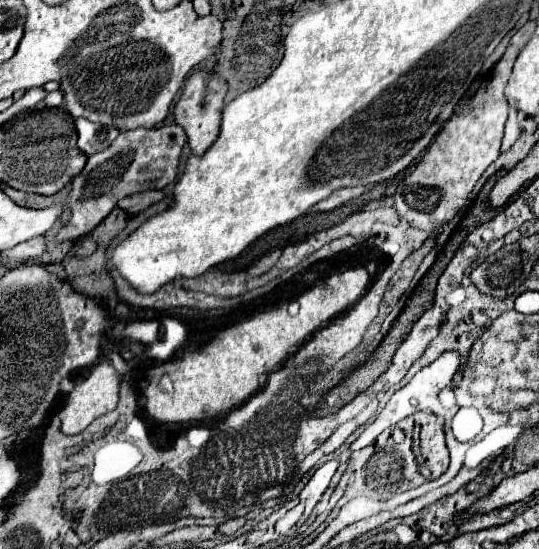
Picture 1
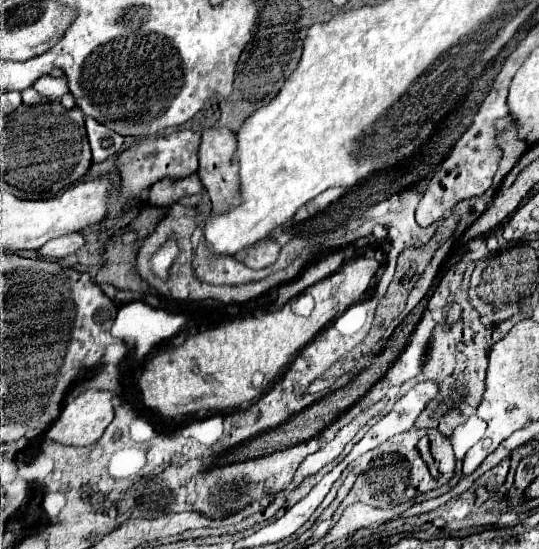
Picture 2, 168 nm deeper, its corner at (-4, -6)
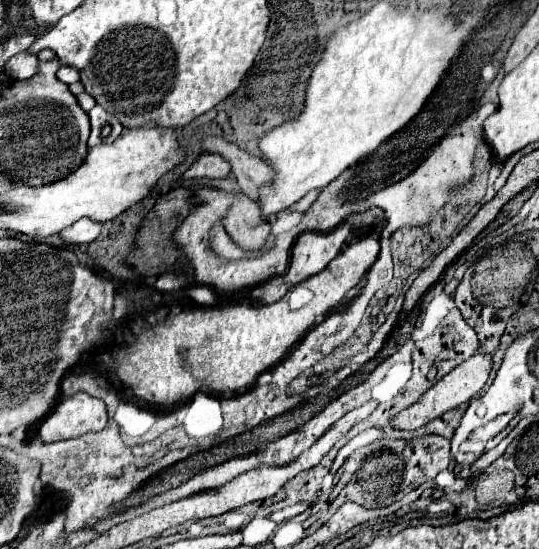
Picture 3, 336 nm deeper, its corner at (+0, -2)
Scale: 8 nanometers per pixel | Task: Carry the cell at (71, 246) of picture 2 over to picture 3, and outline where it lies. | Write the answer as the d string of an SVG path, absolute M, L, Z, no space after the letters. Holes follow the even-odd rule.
M80 219L72 227L66 227L60 235L64 243L82 245L82 243L92 243L100 235L100 229L102 229L102 223L92 219Z

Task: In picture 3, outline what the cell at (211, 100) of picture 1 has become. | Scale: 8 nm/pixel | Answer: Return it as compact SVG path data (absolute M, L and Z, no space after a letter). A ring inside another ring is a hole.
M246 195L236 197L236 203L222 223L228 235L244 249L262 247L270 233L270 223L262 221L260 207Z

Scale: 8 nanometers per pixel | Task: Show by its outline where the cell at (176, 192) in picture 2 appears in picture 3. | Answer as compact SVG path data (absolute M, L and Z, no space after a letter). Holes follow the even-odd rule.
M204 153L186 173L184 179L194 179L194 177L216 177L224 179L230 173L230 163L222 155L214 153Z

